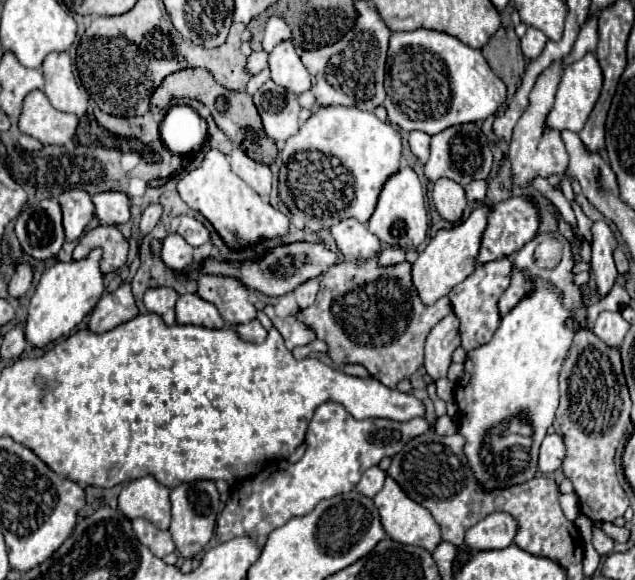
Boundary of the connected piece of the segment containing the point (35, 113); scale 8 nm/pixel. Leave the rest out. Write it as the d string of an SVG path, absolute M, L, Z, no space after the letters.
M33 90L23 100L19 130L43 144L63 146L73 138L77 124L79 118L75 118L75 114L63 114L55 110L43 90Z

